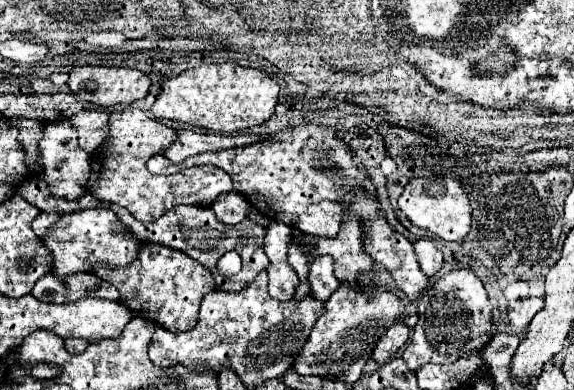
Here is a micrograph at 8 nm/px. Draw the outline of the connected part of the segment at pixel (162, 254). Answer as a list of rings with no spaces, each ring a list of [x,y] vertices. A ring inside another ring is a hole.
[[[141,242],[137,260],[129,262],[129,266],[111,268],[105,264],[97,264],[93,266],[91,274],[99,276],[105,282],[111,282],[121,294],[121,304],[125,304],[133,316],[165,326],[169,332],[191,330],[193,318],[197,318],[199,314],[201,300],[215,290],[213,274],[205,266],[189,258],[185,252],[153,242]]]

